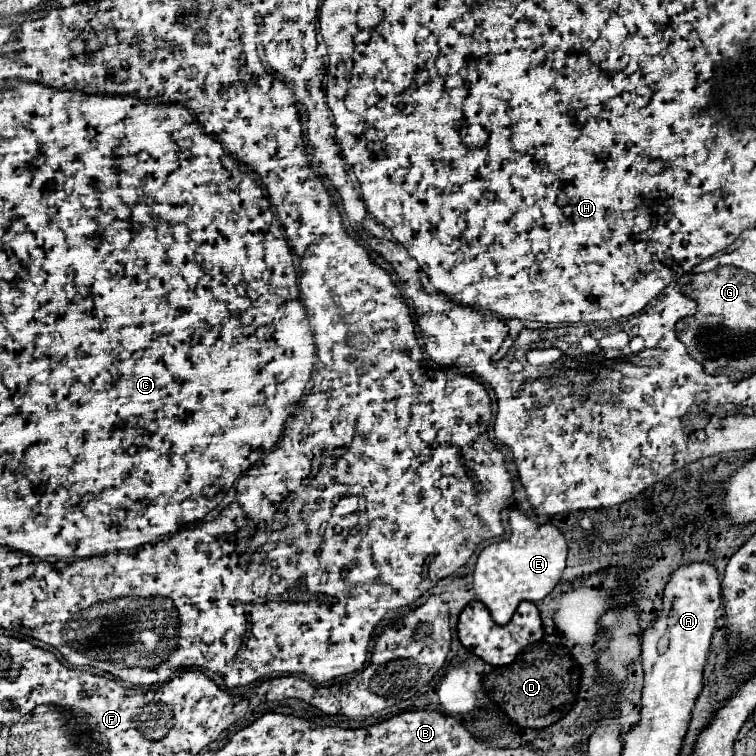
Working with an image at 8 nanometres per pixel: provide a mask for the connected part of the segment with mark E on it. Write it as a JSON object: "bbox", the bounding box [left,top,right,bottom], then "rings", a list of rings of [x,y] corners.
{"bbox":[474,511,566,625],"rings":[[[510,511],[510,537],[500,543],[490,543],[478,555],[474,567],[474,593],[490,609],[492,619],[500,625],[508,623],[520,601],[544,599],[560,581],[566,565],[566,539],[556,525],[540,525],[524,517],[520,511]]]}

